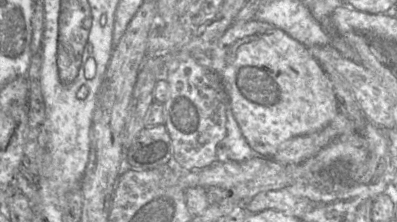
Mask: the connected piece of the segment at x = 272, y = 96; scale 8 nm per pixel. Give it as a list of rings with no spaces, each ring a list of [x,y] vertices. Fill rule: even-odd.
[[[256,19],[246,22],[233,23],[221,37],[217,46],[210,52],[210,56],[212,59],[212,69],[219,75],[223,82],[233,114],[245,139],[255,152],[266,158],[273,158],[279,148],[293,137],[311,134],[322,130],[332,122],[340,111],[333,83],[319,62],[312,56],[309,51],[309,47],[269,23],[258,21]]]

